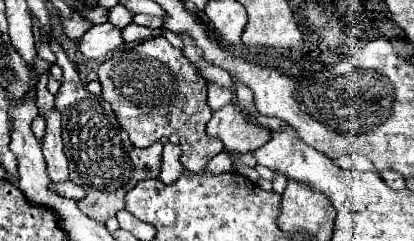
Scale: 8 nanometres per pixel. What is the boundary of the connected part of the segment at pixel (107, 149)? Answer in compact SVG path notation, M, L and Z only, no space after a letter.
M50 37L50 49L56 55L56 63L64 71L62 87L56 95L56 109L62 113L62 139L70 163L70 181L86 189L86 197L80 201L78 207L98 223L106 223L106 219L124 209L124 195L140 179L158 177L162 143L156 141L146 149L134 147L128 141L128 133L118 125L110 103L102 95L92 95L90 91L86 91L58 39Z

